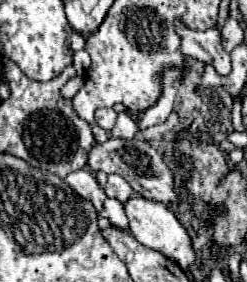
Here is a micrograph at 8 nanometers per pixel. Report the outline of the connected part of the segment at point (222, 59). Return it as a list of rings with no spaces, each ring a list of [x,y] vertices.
[[[177,20],[177,32],[181,36],[181,50],[185,56],[211,64],[221,76],[227,76],[231,72],[230,53],[223,50],[220,32],[217,32],[216,27],[200,32],[185,28]]]

